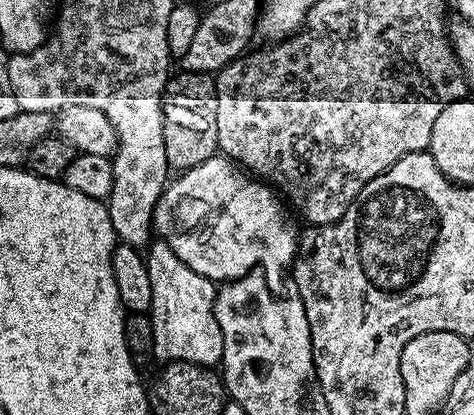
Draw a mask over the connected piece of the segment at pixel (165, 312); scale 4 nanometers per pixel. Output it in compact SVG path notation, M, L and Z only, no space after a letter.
M153 240L146 249L150 271L154 327L154 358L157 362L185 361L205 367L216 367L224 360L224 336L216 318L217 282L198 275L194 267L186 267L168 244Z

